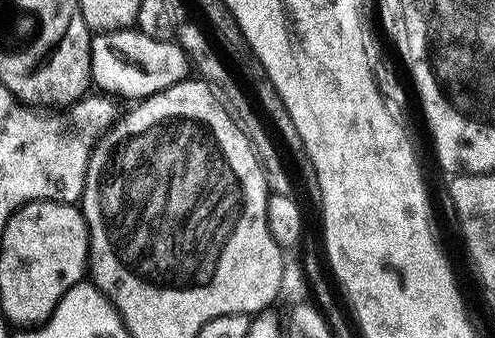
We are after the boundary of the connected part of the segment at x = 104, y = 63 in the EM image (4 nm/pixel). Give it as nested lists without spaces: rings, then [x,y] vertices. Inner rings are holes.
[[[137,29],[105,31],[91,40],[91,83],[110,96],[129,95],[137,101],[183,81],[188,75],[187,55],[174,41],[157,41]]]

